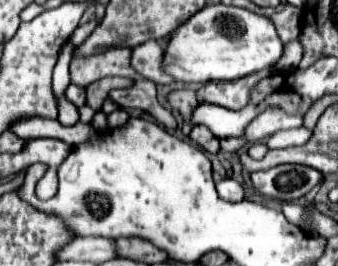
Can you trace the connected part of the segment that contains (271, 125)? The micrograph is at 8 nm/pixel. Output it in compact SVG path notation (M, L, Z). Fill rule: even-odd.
M266 109L246 127L246 131L240 139L224 139L224 141L220 141L220 145L224 151L236 153L240 147L244 147L248 143L264 141L272 133L276 133L280 129L292 129L292 127L302 127L302 115L288 115L278 109Z

